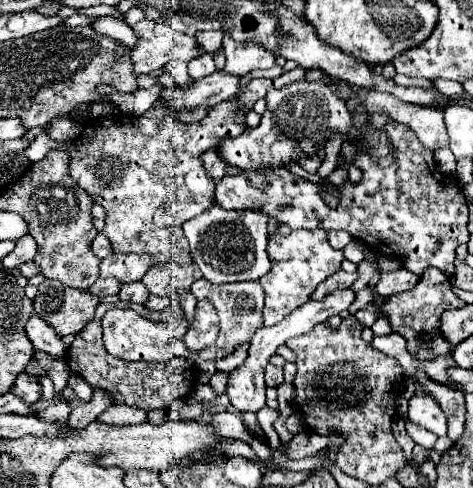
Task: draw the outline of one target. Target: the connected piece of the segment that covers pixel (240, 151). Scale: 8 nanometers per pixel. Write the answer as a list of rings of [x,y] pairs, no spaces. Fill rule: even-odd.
[[[291,82],[283,88],[271,88],[265,96],[267,110],[261,116],[261,122],[257,128],[251,128],[247,134],[241,134],[239,138],[227,138],[221,142],[221,156],[229,166],[237,166],[239,170],[275,170],[283,168],[285,164],[295,164],[317,150],[323,148],[323,140],[327,140],[327,132],[343,132],[355,136],[357,132],[367,132],[369,140],[359,142],[359,150],[367,150],[371,158],[381,158],[391,154],[391,144],[387,142],[387,134],[383,134],[383,128],[363,126],[357,128],[351,118],[351,110],[347,108],[347,102],[343,98],[335,98],[335,90],[327,86],[325,82]],[[323,134],[323,140],[311,140],[311,136]]]

